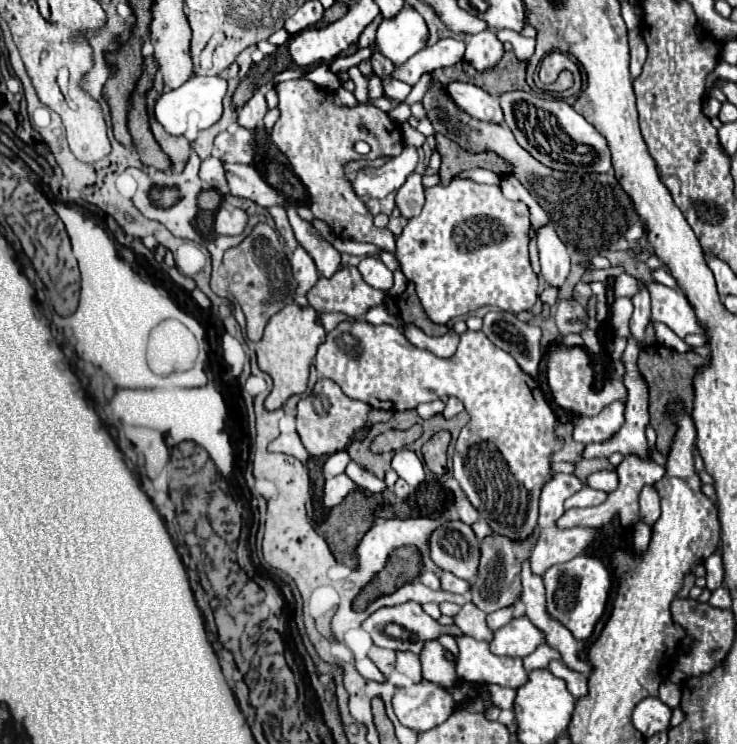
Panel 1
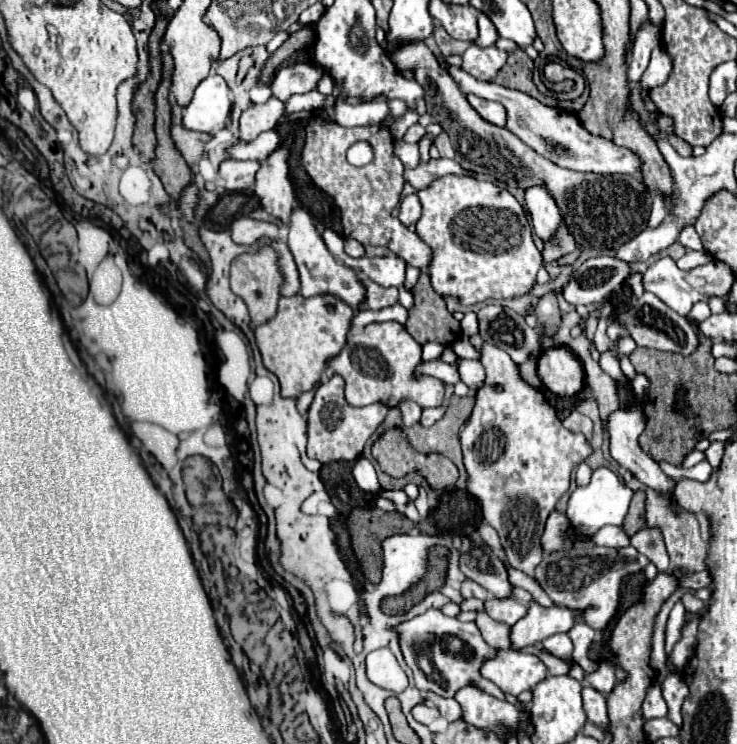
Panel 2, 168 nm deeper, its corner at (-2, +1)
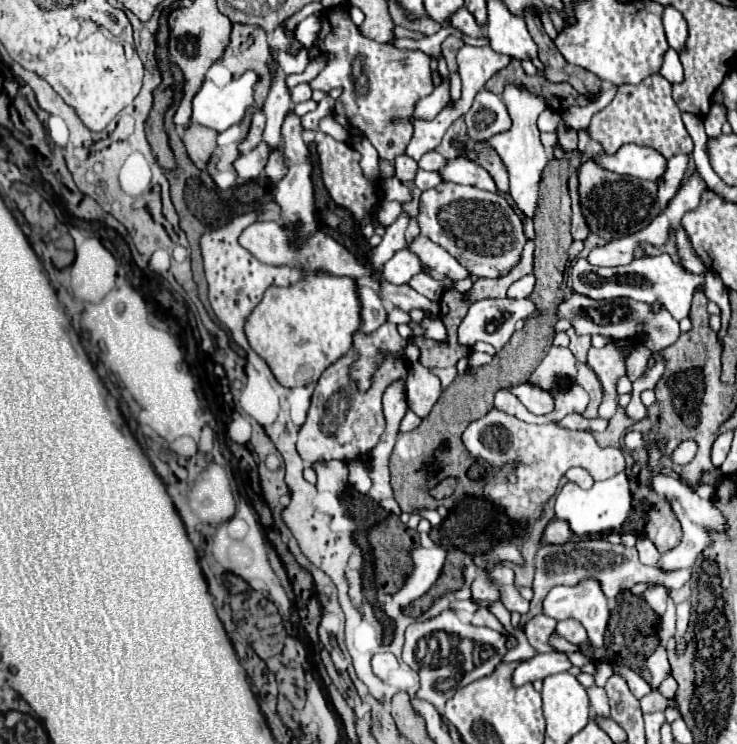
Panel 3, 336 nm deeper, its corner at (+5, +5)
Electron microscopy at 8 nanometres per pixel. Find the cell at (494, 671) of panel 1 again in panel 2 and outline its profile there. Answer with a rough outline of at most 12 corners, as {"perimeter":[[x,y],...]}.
{"perimeter":[[497,650],[481,676],[519,696],[547,676],[533,654]]}

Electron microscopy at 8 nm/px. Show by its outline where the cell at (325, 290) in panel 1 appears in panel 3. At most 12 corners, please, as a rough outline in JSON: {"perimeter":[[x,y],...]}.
{"perimeter":[[380,284],[380,298],[410,312],[438,314],[438,302],[418,294],[408,284]]}

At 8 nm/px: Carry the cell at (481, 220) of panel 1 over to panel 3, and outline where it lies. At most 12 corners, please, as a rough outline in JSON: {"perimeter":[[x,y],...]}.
{"perimeter":[[442,182],[418,226],[482,278],[506,276],[526,244],[506,198]]}

